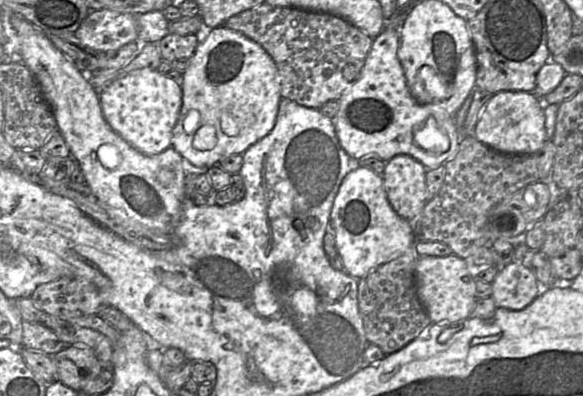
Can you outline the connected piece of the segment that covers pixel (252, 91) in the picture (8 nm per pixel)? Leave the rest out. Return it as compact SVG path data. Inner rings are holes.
M219 26L213 29L205 29L205 37L201 42L199 42L191 61L189 62L185 71L182 73L180 84L182 88L182 106L178 121L173 130L171 147L175 149L184 158L189 170L191 171L205 171L207 173L207 170L209 168L215 165L219 165L219 163L227 157L232 155L242 155L250 146L252 146L257 141L269 134L275 126L279 109L279 103L282 99L279 75L276 64L271 58L271 56L261 45L237 31L228 29L225 26ZM206 125L210 125L215 128L217 137L217 142L215 146L208 150L198 148L195 146L194 143L196 132L202 126Z

